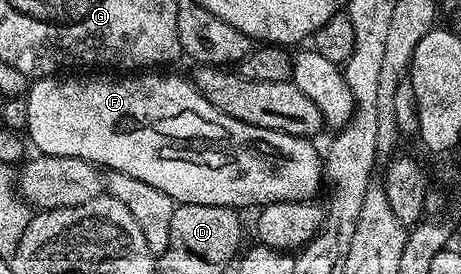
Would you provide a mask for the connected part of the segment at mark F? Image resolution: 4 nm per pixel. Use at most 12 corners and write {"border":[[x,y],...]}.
{"border":[[189,77],[29,83],[38,154],[181,204],[309,202],[308,138]]}

